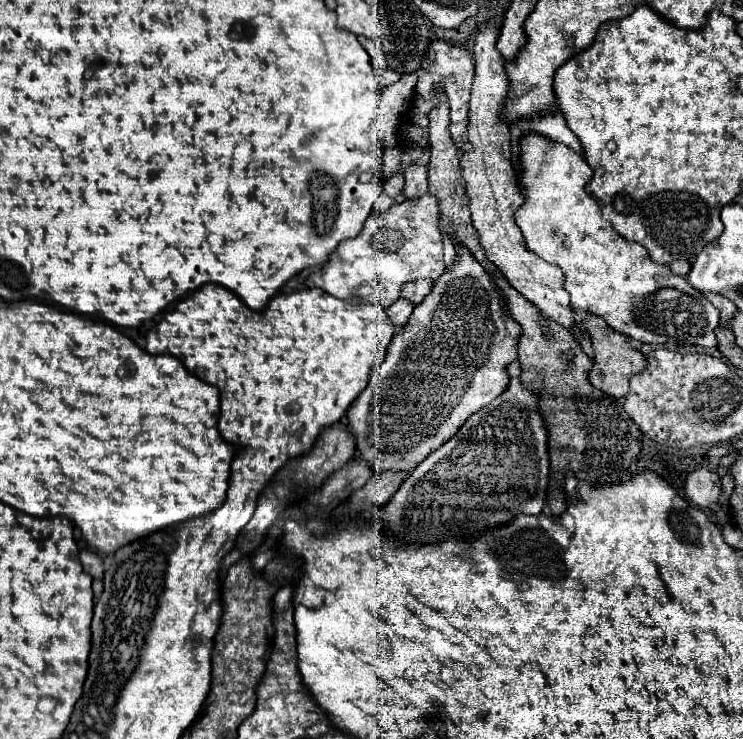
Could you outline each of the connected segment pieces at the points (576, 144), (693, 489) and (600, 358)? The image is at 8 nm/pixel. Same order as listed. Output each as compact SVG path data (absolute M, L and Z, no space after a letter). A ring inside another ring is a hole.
M544 113L544 115L540 115L540 117L536 117L536 119L526 119L524 123L520 121L516 127L510 127L510 131L512 131L512 137L520 137L520 135L524 135L524 133L528 133L528 131L536 131L536 133L542 133L542 135L546 135L546 137L550 137L550 139L554 139L554 141L560 141L560 143L564 143L566 147L570 147L570 149L574 149L574 153L584 153L582 151L582 143L580 143L580 139L568 129L568 125L566 125L566 119L564 119L564 115L562 113Z
M696 469L684 479L686 497L698 507L710 507L720 497L720 477L708 469Z
M588 315L580 327L590 335L592 339L592 349L596 353L594 357L594 369L590 371L590 383L608 393L608 395L614 395L614 397L626 397L628 395L628 379L638 375L640 371L646 369L646 357L634 349L628 341L628 337L624 337L622 333L616 333L612 331L602 317L596 317L596 315ZM600 369L602 369L602 375L600 375Z

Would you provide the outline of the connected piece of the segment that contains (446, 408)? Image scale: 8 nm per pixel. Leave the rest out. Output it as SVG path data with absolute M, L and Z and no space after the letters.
M458 245L452 269L442 273L438 281L432 283L428 297L414 307L408 323L392 337L386 359L372 371L368 387L346 413L346 425L356 441L354 457L366 459L374 473L412 473L422 459L458 433L462 421L502 395L510 383L506 367L518 359L516 343L522 333L522 327L514 319L508 319L508 311L504 307L504 295L496 293L496 285L493 285L490 275L468 249Z

